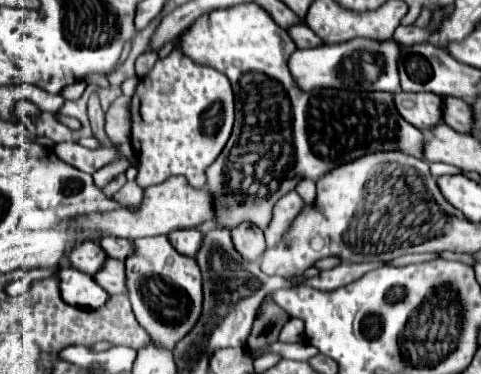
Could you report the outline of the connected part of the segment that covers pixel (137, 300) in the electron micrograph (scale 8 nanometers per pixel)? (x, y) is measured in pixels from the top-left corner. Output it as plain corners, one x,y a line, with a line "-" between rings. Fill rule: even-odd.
166,235
158,237
144,237
134,241
136,253
128,257
126,263
126,277
128,277
128,291
130,303
136,315
136,321
146,329
152,337
154,345
160,349
172,351
178,341
182,341
202,313
202,273
196,265
196,259
180,255
168,241

